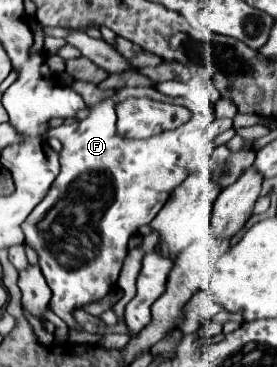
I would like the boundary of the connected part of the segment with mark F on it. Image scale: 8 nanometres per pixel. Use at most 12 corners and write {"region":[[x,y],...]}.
{"region":[[120,88],[50,130],[62,170],[22,222],[74,310],[116,284],[126,244],[188,176],[182,130],[116,134]]}

